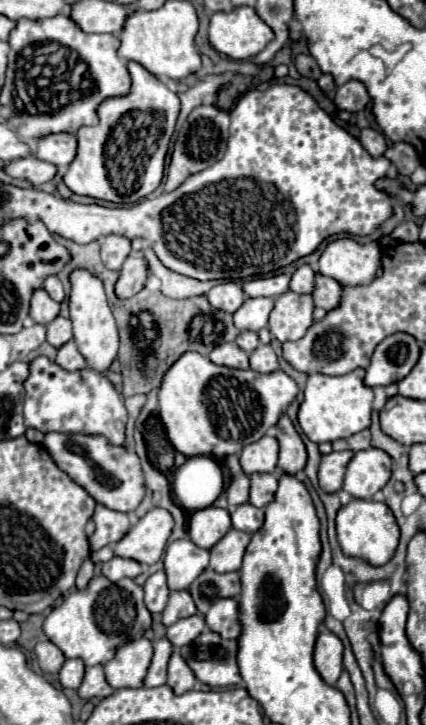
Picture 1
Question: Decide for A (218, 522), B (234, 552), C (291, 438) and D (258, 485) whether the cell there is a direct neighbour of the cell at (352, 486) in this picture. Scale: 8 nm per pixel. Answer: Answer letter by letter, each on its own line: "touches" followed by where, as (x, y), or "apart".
A: apart
B: apart
C: apart
D: apart

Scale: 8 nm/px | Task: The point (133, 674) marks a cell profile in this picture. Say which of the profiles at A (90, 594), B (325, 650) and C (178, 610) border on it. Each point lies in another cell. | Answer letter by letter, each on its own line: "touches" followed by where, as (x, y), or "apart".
A: touches (121, 646)
B: apart
C: apart

